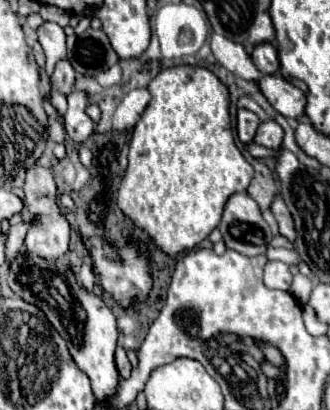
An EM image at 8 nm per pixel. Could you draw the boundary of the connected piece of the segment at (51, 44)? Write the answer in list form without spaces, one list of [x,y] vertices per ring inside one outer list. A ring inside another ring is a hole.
[[[45,21],[39,29],[37,29],[37,37],[39,37],[39,43],[45,51],[45,57],[47,57],[47,75],[53,75],[55,63],[59,59],[65,59],[67,55],[67,49],[65,49],[65,33],[63,29],[57,25],[57,23],[51,23],[51,21]]]

